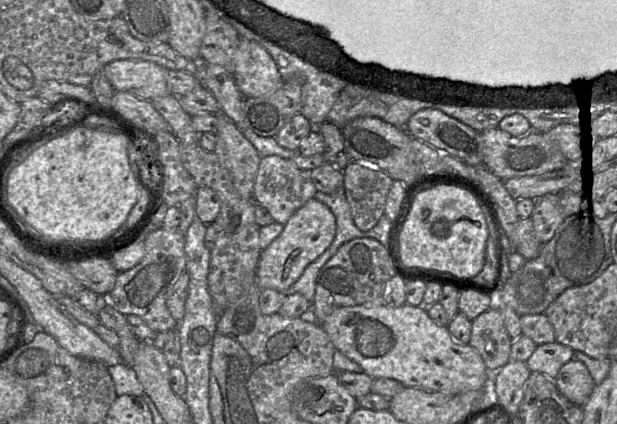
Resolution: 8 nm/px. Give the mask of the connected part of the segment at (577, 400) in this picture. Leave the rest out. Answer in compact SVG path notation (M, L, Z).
M574 358L560 368L554 381L565 398L581 407L587 402L595 387L587 367Z

